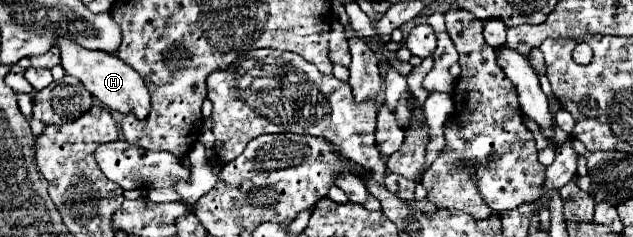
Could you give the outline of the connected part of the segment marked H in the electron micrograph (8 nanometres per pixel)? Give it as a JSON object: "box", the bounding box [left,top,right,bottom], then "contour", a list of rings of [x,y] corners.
{"box":[56,37,150,119],"contour":[[[64,37],[56,41],[56,47],[62,51],[62,67],[66,69],[66,73],[78,77],[82,85],[106,107],[116,109],[120,113],[134,113],[138,119],[144,119],[148,115],[150,95],[144,85],[144,79],[114,53],[98,53],[92,49],[82,49],[82,45]]]}

